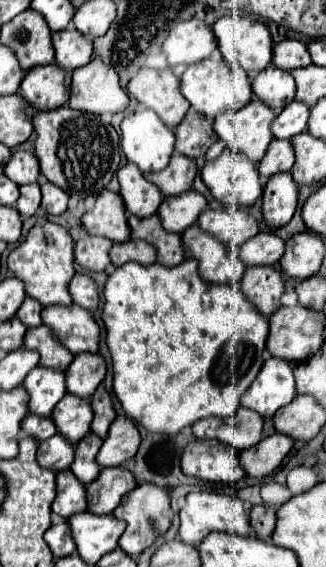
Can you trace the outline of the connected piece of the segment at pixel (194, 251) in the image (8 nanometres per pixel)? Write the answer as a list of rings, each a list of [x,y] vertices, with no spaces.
[[[192,225],[182,233],[182,241],[188,247],[188,255],[198,259],[200,277],[208,283],[238,283],[246,265],[238,259],[238,247],[222,245],[214,235],[200,231]]]

